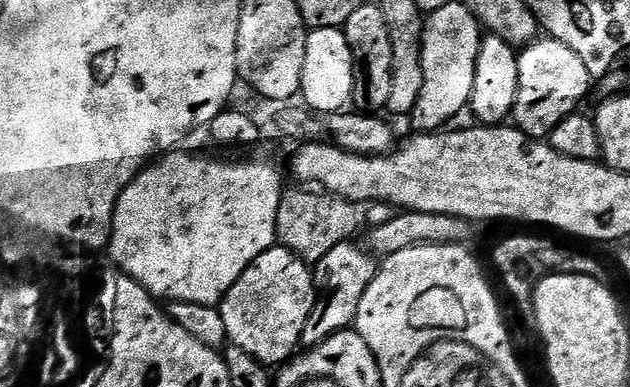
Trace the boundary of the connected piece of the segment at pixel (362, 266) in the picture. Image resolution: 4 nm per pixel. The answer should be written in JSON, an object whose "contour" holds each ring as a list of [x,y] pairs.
{"contour":[[[356,242],[339,244],[314,266],[316,301],[310,310],[310,318],[306,318],[302,337],[305,345],[320,344],[335,332],[343,332],[355,325],[360,299],[376,277],[378,267],[377,257],[371,251],[361,248]]]}

